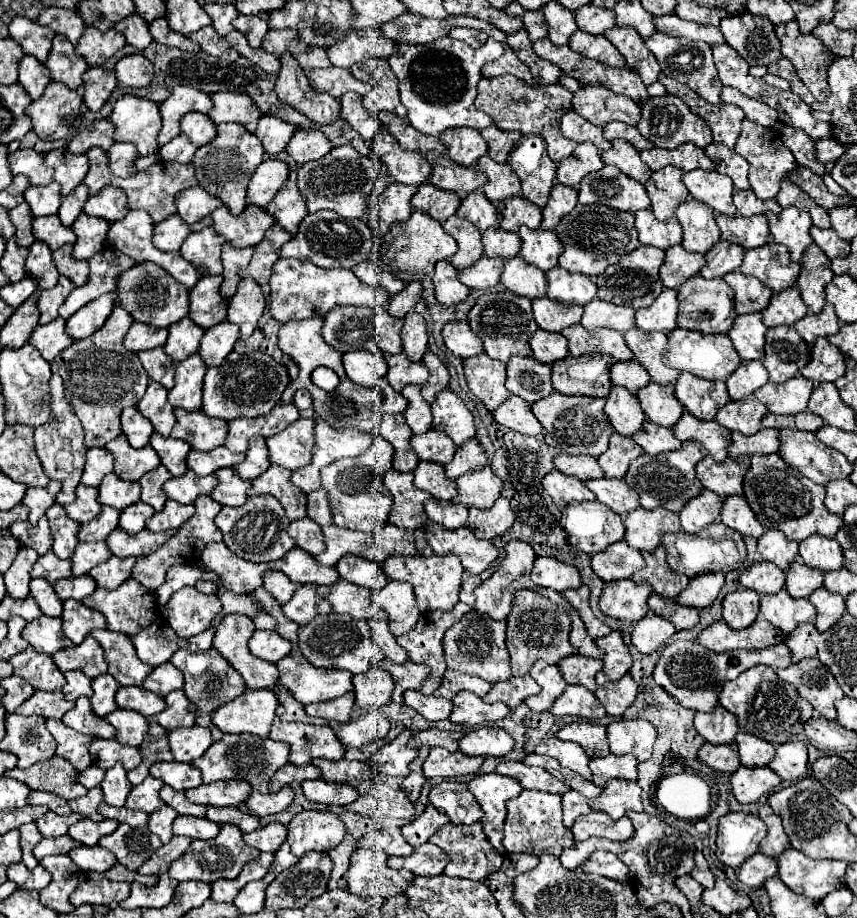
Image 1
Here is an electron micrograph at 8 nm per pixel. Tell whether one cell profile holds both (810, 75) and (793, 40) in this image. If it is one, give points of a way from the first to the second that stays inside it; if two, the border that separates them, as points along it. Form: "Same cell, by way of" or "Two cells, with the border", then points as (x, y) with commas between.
Same cell, by way of (808, 62)

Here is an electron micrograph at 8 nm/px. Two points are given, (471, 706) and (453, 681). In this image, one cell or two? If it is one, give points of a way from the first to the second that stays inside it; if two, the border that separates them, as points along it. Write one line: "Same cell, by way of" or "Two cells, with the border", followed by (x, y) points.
Two cells, with the border (452, 701), (457, 693), (463, 691), (470, 691), (482, 698)

